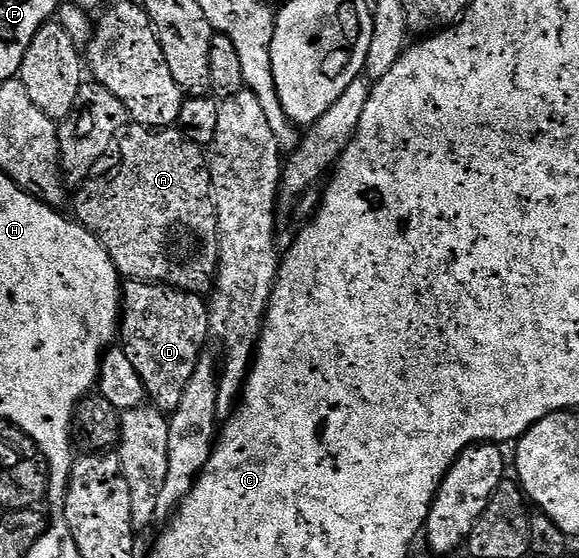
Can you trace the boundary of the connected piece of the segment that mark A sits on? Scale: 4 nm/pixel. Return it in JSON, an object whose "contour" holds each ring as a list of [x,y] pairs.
{"contour":[[[132,126],[119,137],[118,148],[119,144],[120,165],[109,176],[100,176],[97,180],[89,178],[75,189],[75,219],[100,239],[100,245],[110,254],[110,258],[121,277],[128,280],[147,280],[149,284],[166,284],[169,288],[180,288],[183,292],[211,293],[216,282],[216,271],[220,265],[220,227],[216,221],[216,199],[212,197],[212,174],[206,159],[205,149],[201,145],[190,142],[184,137],[183,132],[175,127],[157,130],[143,126]]]}

